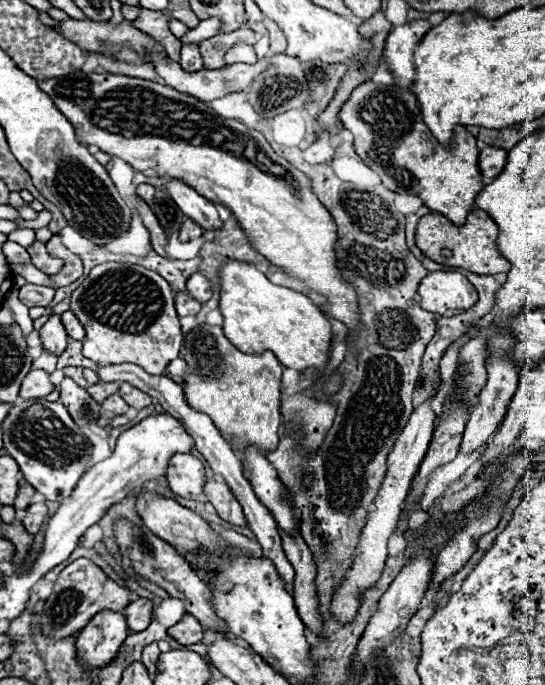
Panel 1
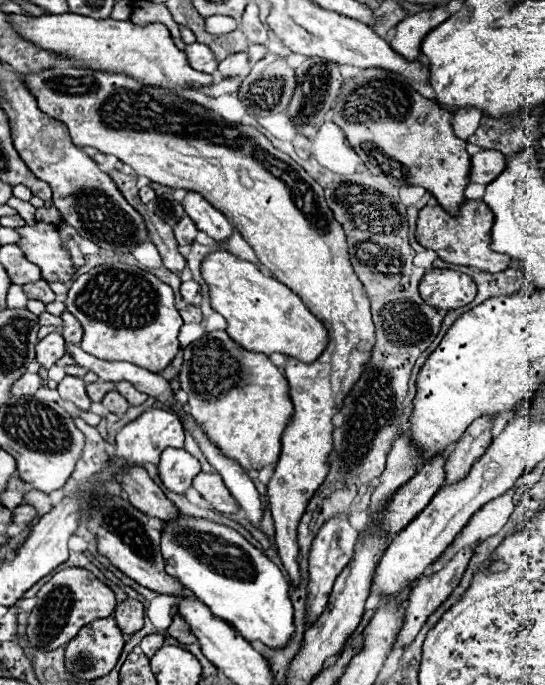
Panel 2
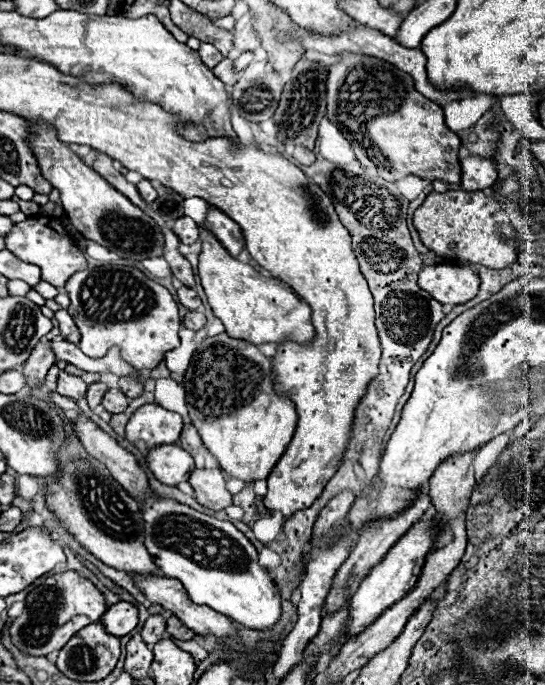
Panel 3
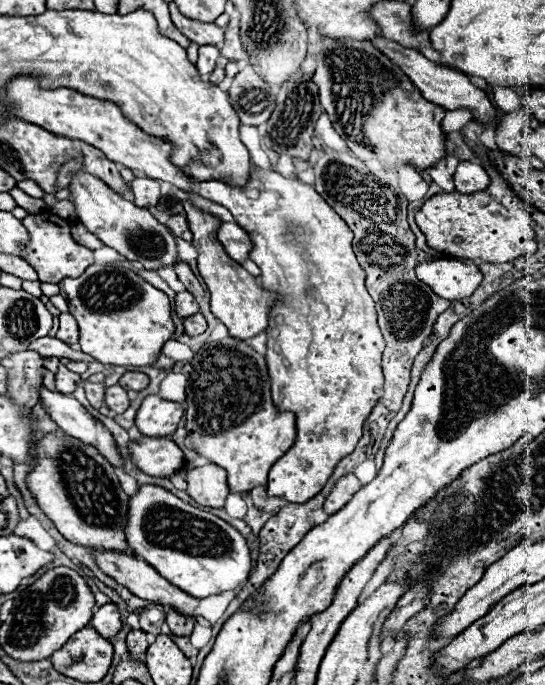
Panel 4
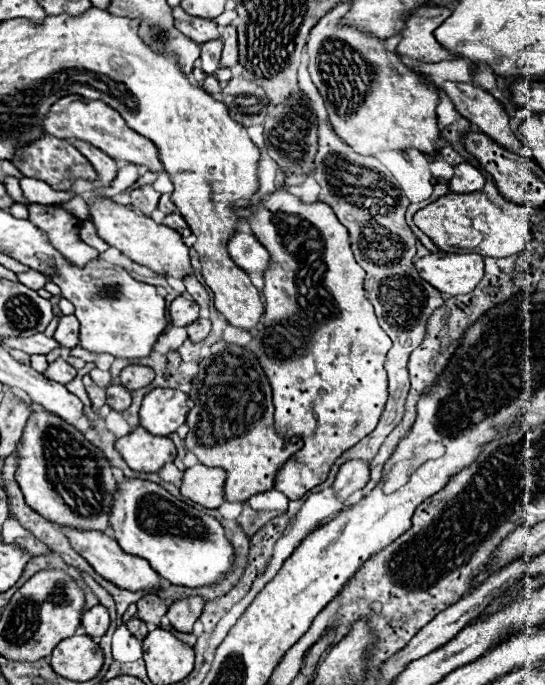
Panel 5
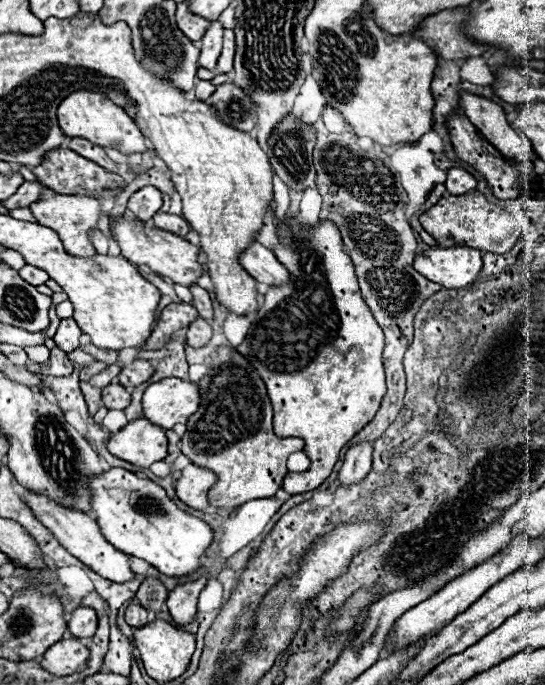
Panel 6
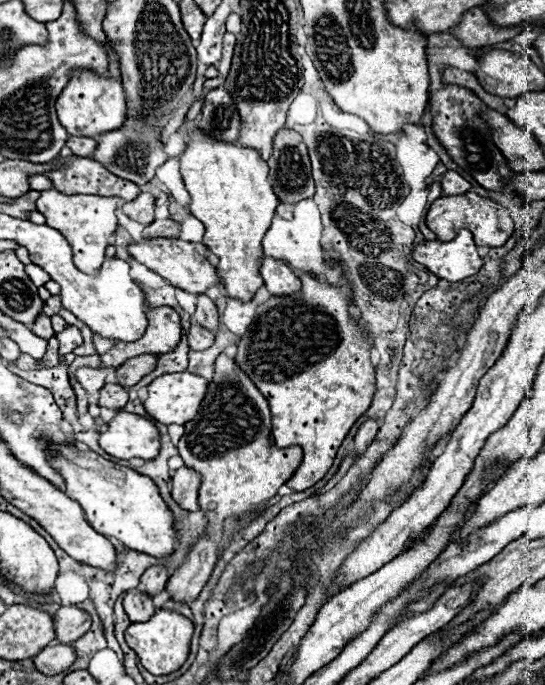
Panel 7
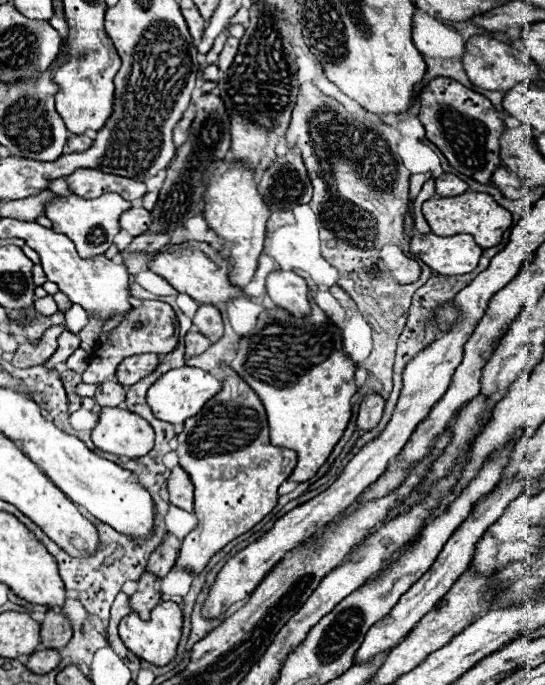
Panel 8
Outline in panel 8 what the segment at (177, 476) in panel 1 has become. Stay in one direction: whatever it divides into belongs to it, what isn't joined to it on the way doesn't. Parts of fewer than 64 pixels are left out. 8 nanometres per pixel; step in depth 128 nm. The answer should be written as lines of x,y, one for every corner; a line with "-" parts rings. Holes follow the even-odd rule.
102,408
98,414
98,424
92,430
92,442
102,452
126,458
140,458
154,448
154,430
144,418
126,408

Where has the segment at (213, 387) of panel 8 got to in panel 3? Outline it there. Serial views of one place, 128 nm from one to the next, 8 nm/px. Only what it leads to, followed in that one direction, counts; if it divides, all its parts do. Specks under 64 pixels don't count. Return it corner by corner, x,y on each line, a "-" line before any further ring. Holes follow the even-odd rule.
144,404
126,424
126,440
132,444
136,444
136,440
144,440
146,448
174,444
180,438
180,430
182,416
178,412
170,412
158,404

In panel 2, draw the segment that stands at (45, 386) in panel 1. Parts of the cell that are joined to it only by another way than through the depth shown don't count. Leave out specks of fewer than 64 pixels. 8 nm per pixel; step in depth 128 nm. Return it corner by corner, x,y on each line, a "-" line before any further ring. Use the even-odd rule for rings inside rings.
24,372
10,388
12,396
30,396
34,394
38,388
42,386
42,380
38,374
32,374
32,372

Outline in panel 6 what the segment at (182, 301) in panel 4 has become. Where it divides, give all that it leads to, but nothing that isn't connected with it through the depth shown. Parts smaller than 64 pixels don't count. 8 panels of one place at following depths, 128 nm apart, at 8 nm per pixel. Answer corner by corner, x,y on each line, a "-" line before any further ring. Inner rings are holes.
170,304
160,312
160,318
154,324
154,330
150,334
150,340
142,346
142,350
156,350
162,348
174,332
186,328
198,318
198,312
192,304

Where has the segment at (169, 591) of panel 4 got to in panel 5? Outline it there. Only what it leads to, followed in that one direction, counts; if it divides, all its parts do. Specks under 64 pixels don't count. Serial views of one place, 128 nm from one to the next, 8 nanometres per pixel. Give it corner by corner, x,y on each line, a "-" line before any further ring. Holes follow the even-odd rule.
58,526
60,530
62,530
62,534
70,540
70,544
72,544
72,548
82,556
82,558
86,558
88,560
88,564
102,576
102,578
106,578
106,580
110,580
112,584
116,584
118,588
124,588
124,590
132,590
132,592
136,592
136,590
158,590
160,588
160,580
158,580
158,574
150,568
150,564
146,562
146,560
142,560
142,558
138,558
138,556
130,556
130,554
124,554
122,550
120,550
120,546
116,544
116,540
114,538
110,538
108,534
104,534
104,532
84,532
84,530
80,530
80,528
62,528
62,526

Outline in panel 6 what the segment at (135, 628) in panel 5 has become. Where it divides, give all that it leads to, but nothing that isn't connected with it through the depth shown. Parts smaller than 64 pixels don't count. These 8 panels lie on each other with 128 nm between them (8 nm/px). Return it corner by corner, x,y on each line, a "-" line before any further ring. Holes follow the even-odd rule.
146,576
144,582
140,584
136,596
138,596
140,604
146,606
148,610
160,612
162,604
164,604
166,598
168,598
168,590
162,586
162,582
160,582
156,576
-
130,604
126,608
126,622
130,626
142,626
142,624
148,624
148,610
142,608
140,604

